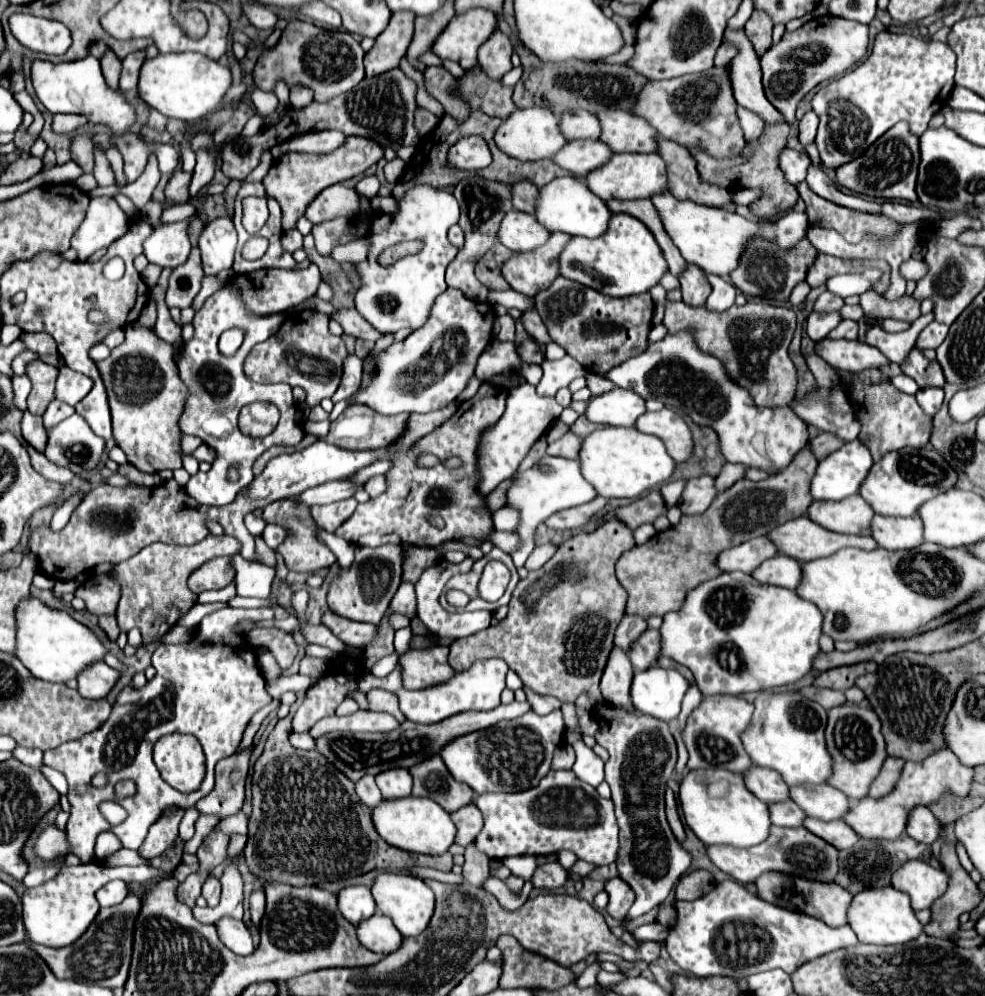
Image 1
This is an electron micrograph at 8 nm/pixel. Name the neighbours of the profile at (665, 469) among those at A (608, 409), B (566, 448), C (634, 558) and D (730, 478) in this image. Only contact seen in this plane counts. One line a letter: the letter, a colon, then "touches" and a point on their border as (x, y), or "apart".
A: touches (617, 426)
B: touches (580, 448)
C: apart
D: apart

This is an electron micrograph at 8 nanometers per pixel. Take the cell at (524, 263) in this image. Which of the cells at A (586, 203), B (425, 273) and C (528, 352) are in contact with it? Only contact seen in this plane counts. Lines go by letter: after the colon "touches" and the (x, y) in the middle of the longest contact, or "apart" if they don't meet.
A: touches (562, 232)
B: apart
C: apart

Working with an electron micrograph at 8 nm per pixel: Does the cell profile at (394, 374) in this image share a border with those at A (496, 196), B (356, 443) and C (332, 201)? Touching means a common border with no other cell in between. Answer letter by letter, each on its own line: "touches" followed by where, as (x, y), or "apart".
A: touches (467, 295)
B: touches (380, 412)
C: apart

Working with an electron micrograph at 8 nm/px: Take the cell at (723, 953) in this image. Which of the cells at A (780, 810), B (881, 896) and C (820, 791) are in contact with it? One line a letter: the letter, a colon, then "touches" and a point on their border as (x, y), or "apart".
A: apart
B: touches (854, 932)
C: apart

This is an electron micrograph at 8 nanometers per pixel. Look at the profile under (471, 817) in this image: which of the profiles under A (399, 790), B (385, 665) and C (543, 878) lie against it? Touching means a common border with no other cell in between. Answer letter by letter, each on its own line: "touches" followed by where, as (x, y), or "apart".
A: apart
B: apart
C: apart

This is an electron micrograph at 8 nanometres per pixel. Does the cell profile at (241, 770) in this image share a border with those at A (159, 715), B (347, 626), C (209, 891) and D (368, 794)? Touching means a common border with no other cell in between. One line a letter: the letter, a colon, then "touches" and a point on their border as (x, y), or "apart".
A: touches (214, 777)
B: apart
C: apart
D: apart

